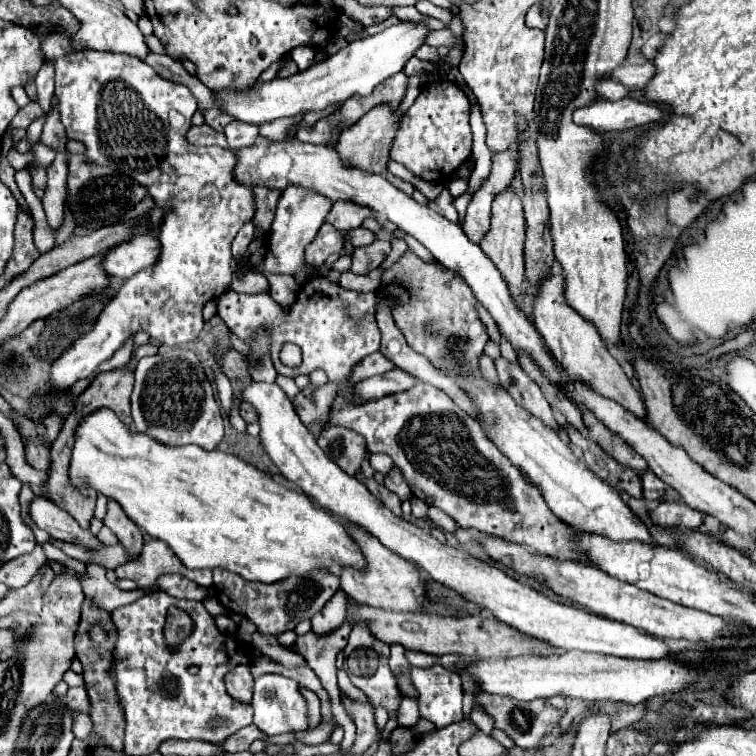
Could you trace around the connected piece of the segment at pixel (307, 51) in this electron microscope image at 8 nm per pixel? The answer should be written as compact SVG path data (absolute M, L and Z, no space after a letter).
M296 47L296 49L292 49L292 59L296 61L300 71L304 71L304 69L308 69L312 65L314 55L316 55L314 47Z

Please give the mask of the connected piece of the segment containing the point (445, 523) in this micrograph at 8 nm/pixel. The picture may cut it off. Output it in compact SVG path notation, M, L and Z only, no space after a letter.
M430 507L428 509L428 519L432 521L432 525L436 525L438 529L442 529L442 531L446 531L446 533L456 533L456 523L444 513L444 511L438 511L436 507Z

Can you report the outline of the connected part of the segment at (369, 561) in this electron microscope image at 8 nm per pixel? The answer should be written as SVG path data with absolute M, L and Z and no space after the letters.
M342 521L342 525L366 559L364 569L340 571L340 587L344 589L344 593L360 605L372 605L386 611L420 611L426 603L426 593L418 569L402 557L396 557L396 553L392 553L390 549L384 549L384 545L376 541L376 537L368 537L368 533L360 529L360 525L348 525L348 521Z

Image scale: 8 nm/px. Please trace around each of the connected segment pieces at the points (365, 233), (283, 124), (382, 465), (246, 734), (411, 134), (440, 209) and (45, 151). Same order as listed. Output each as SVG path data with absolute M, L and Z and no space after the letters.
M358 227L346 232L355 248L369 245L374 241L374 234L366 228Z
M296 115L290 119L280 119L280 121L272 121L268 125L260 125L260 135L268 137L272 141L284 141L284 139L288 139L288 129L294 127L300 119L302 119L302 115Z
M378 453L378 455L370 455L370 465L372 465L372 469L374 469L374 471L382 473L384 477L386 477L386 475L392 471L392 467L394 467L392 459L390 459L388 455L384 455L384 453Z
M248 725L248 727L236 731L232 737L228 737L228 741L222 745L222 749L228 751L228 753L246 751L246 749L250 747L250 743L256 741L256 739L260 739L260 741L268 741L268 735L260 733L260 729L256 729L256 725Z
M436 76L432 84L422 87L414 105L406 111L394 137L390 159L402 163L416 177L426 181L442 181L450 177L458 165L470 157L472 131L468 125L470 101L458 84Z
M444 187L442 193L428 203L428 207L434 209L436 213L444 215L446 219L458 219L458 211L456 211L456 207L454 207L454 197L450 195L448 187Z
M34 143L28 153L34 157L30 167L48 167L54 161L54 157L56 157L56 153L50 147L40 145L40 143Z

